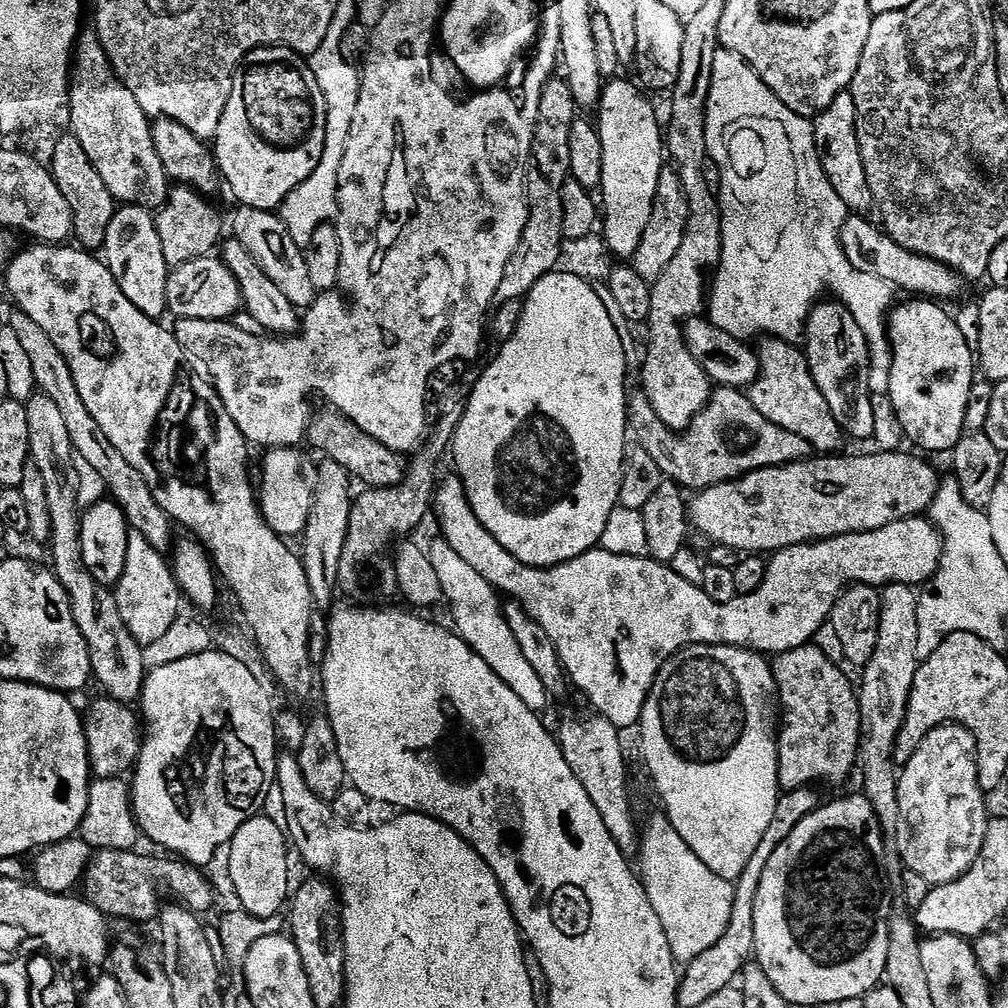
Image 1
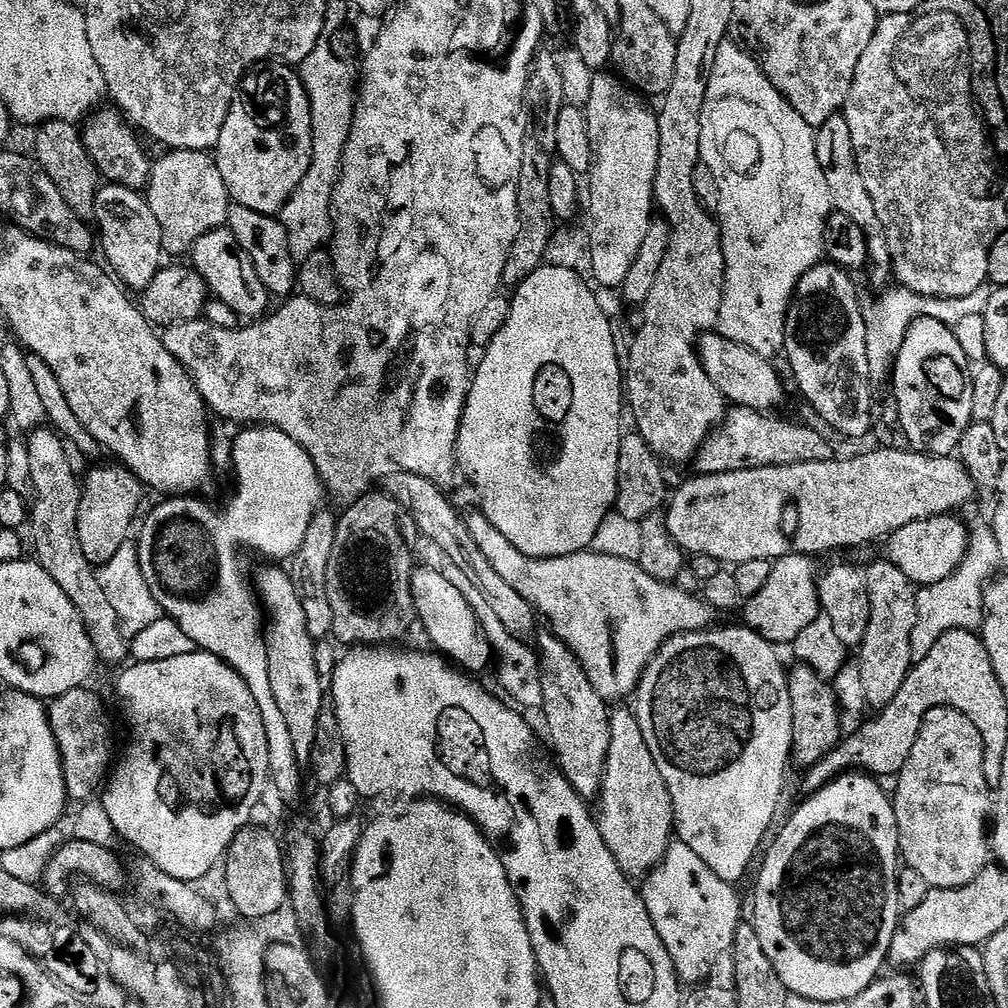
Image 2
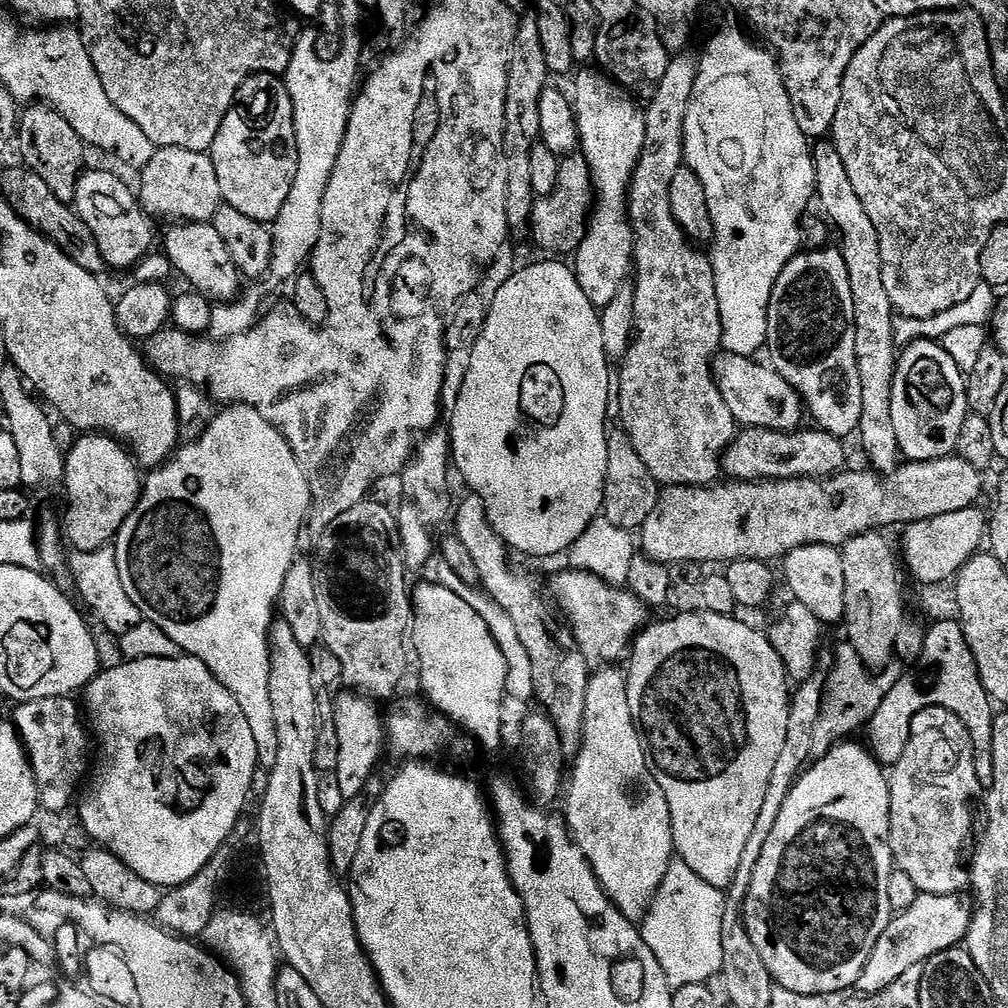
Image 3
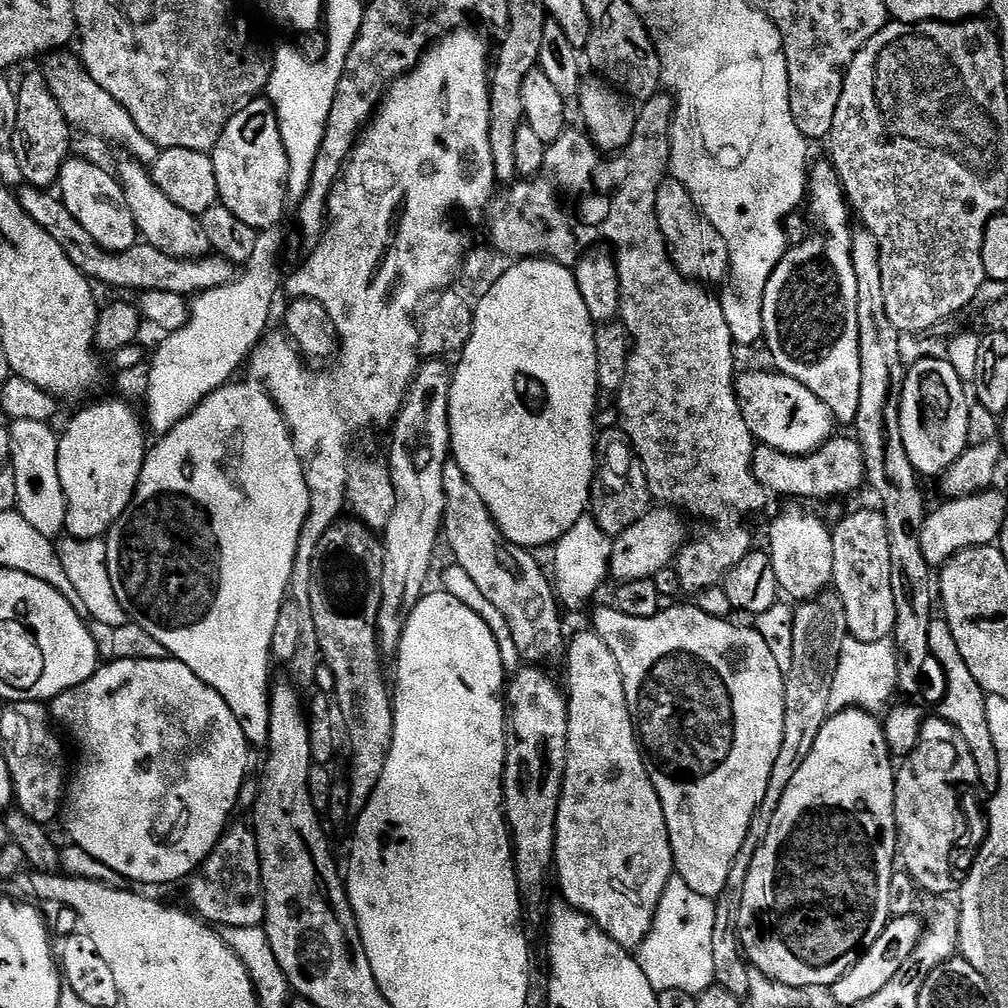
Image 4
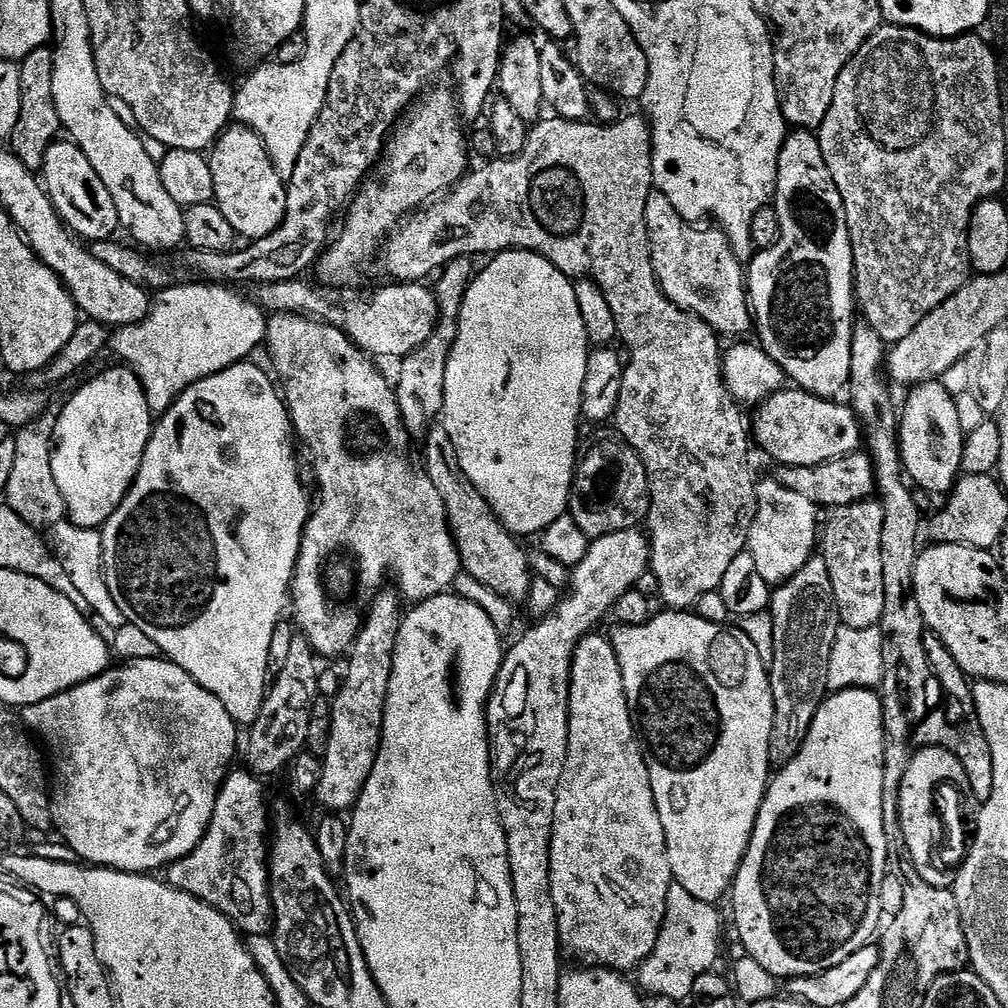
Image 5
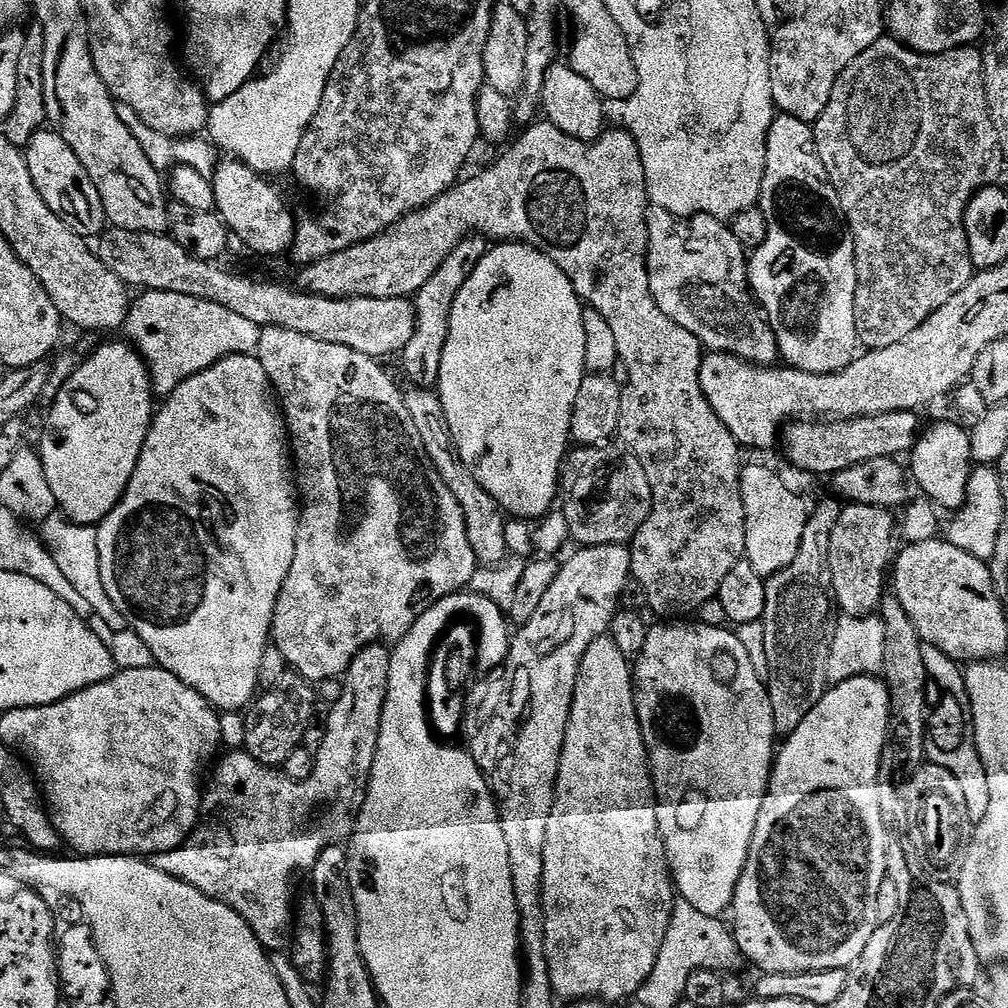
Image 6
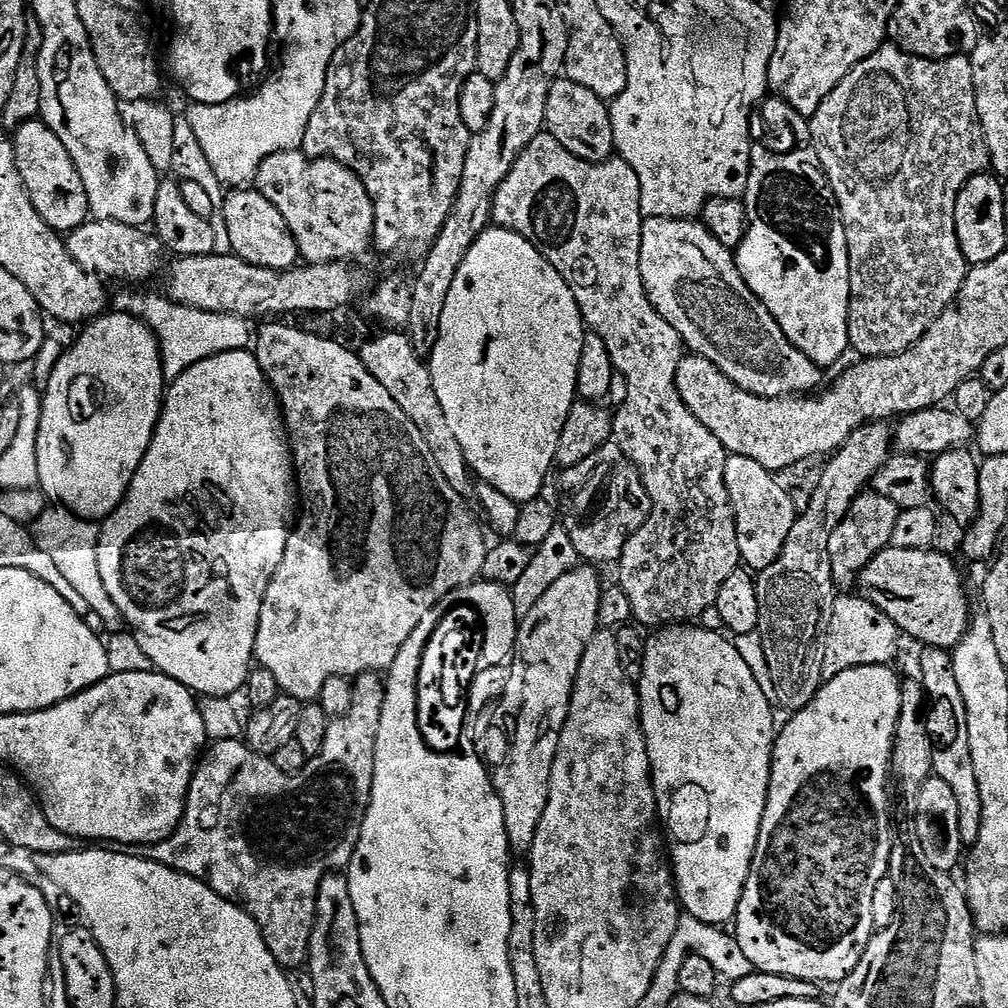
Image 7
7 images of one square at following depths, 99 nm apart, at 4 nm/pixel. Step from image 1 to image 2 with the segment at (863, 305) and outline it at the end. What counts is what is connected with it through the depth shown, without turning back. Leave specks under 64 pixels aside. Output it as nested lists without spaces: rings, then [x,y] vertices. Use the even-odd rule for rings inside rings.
[[[991,283],[978,286],[973,294],[962,298],[936,299],[933,296],[924,296],[914,293],[909,288],[899,284],[885,289],[874,304],[865,305],[864,315],[867,326],[867,361],[870,362],[870,374],[875,385],[884,385],[889,381],[898,353],[901,352],[902,342],[908,333],[910,325],[919,317],[934,318],[935,321],[954,328],[970,318],[981,317],[986,306],[989,305],[994,288]]]

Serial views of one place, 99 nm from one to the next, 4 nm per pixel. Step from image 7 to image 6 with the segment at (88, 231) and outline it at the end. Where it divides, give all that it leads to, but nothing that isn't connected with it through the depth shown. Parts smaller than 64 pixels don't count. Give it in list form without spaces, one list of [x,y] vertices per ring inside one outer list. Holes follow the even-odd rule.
[[[109,227],[99,237],[94,251],[110,271],[117,275],[123,284],[132,290],[145,292],[169,292],[170,294],[186,294],[206,302],[214,302],[218,306],[226,306],[230,314],[239,314],[260,328],[281,328],[294,330],[294,334],[306,334],[306,338],[314,338],[318,342],[334,342],[338,346],[346,346],[350,350],[358,350],[358,354],[366,354],[373,358],[384,356],[399,357],[403,353],[406,342],[414,338],[416,329],[416,306],[411,299],[405,298],[326,298],[315,296],[313,292],[301,292],[282,288],[278,284],[258,284],[254,280],[246,280],[219,268],[219,263],[211,260],[194,258],[171,235],[158,232],[131,232],[121,228]]]

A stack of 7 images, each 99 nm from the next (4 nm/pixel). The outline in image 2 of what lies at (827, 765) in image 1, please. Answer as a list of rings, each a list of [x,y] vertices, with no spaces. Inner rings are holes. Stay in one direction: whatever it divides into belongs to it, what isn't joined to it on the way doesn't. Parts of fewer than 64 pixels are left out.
[[[796,666],[788,672],[788,689],[792,703],[792,758],[791,763],[801,770],[809,770],[834,750],[842,739],[840,716],[842,709],[836,699],[835,687],[822,679],[811,666]]]

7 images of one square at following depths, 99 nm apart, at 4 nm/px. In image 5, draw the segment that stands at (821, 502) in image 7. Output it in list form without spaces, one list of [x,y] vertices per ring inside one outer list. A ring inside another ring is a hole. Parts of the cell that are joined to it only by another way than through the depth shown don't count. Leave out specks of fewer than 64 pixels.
[[[813,558],[794,576],[771,593],[770,611],[776,631],[776,656],[770,662],[772,693],[776,707],[775,751],[781,761],[787,762],[795,756],[802,746],[821,704],[829,695],[828,671],[832,661],[832,651],[836,645],[836,636],[842,627],[840,607],[836,604],[834,586],[830,570],[823,558]]]

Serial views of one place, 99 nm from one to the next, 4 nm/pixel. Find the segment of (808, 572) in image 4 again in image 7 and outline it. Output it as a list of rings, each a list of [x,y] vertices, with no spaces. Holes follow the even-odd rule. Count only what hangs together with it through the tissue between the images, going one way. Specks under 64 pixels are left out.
[[[729,455],[724,464],[724,482],[728,497],[732,503],[732,517],[736,519],[736,551],[739,559],[749,564],[747,567],[752,570],[759,570],[770,566],[782,554],[782,546],[790,534],[798,515],[798,504],[788,497],[788,492],[779,484],[777,477],[765,470],[758,462],[750,458]]]

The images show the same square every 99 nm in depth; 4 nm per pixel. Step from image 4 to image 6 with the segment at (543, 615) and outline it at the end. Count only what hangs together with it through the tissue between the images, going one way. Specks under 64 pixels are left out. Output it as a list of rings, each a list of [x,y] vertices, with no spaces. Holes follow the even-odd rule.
[[[409,387],[404,392],[406,410],[410,410],[410,418],[414,418],[414,426],[418,426],[418,435],[422,437],[422,446],[426,446],[426,454],[432,459],[432,465],[438,470],[442,482],[458,498],[458,506],[462,506],[462,514],[466,522],[466,538],[470,538],[470,546],[474,550],[477,561],[481,565],[499,565],[509,555],[510,537],[504,533],[505,513],[496,499],[470,474],[470,470],[456,452],[456,444],[450,434],[450,426],[446,422],[446,410],[442,410],[442,402],[435,391]]]

